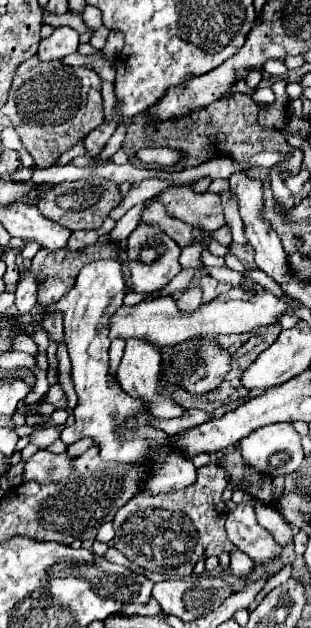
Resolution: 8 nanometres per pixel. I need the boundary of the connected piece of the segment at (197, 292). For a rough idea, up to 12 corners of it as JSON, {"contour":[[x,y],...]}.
{"contour":[[189,287],[177,299],[185,313],[201,305],[201,287]]}

